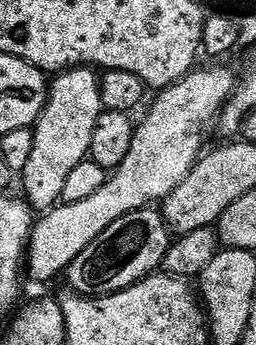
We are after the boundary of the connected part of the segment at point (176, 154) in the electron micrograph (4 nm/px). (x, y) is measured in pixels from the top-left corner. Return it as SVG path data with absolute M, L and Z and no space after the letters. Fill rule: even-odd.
M224 64L212 65L216 66L210 67L209 70L193 69L192 73L186 75L181 82L163 87L157 93L160 95L157 96L152 111L145 116L144 123L136 126L136 135L132 141L130 152L126 152L126 160L122 160L120 167L109 177L106 184L102 184L102 188L98 188L98 192L94 192L94 196L90 196L90 200L57 204L41 217L44 218L41 222L39 219L33 225L26 251L27 277L29 274L36 282L48 282L51 278L58 277L59 274L61 277L67 271L68 265L85 248L90 248L90 244L94 244L94 240L98 240L98 236L102 236L102 232L106 232L106 228L110 228L110 224L114 224L114 220L135 210L143 210L159 203L167 198L170 192L174 192L174 188L178 188L178 184L182 184L182 180L186 180L186 176L192 171L205 149L203 134L210 133L212 126L214 130L223 108L228 102L228 97L236 89L238 81L235 73L232 75L226 67L220 66Z

